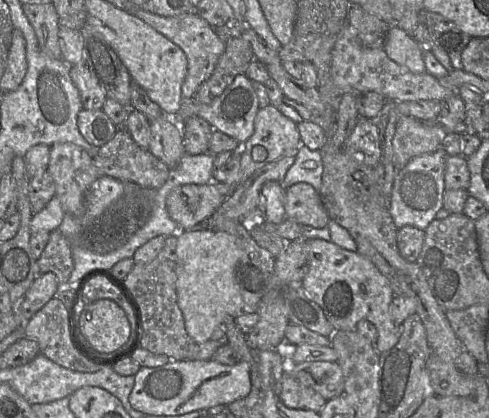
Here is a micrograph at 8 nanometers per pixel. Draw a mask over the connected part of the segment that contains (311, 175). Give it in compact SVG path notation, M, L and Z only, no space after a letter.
M301 145L295 154L295 161L281 181L281 185L286 190L296 183L305 182L319 192L322 171L323 162L320 151L311 150L307 146Z

